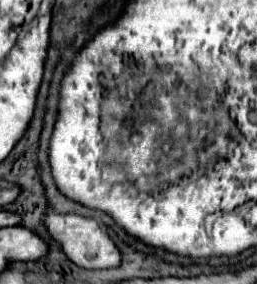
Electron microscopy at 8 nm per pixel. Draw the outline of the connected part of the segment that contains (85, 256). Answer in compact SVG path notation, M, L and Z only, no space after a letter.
M47 214L45 226L49 228L51 236L63 244L65 254L81 268L117 268L121 266L121 250L111 240L111 236L93 220L83 218L79 214Z

